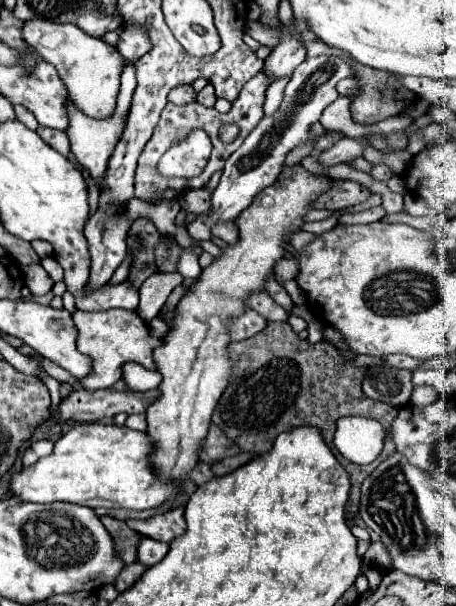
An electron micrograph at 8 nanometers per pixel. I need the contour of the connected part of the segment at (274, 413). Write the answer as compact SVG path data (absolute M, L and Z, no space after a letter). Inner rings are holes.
M270 321L270 327L266 327L262 335L256 335L254 339L242 343L232 343L230 353L234 361L234 375L230 377L228 387L218 399L218 405L212 413L212 423L218 425L226 433L226 437L230 437L242 451L254 455L266 455L274 445L274 439L280 433L290 431L292 427L318 427L336 459L350 473L352 489L346 503L346 519L354 519L358 511L362 481L382 461L386 461L396 451L396 447L392 439L386 439L384 451L374 463L352 465L332 443L336 421L346 415L360 415L376 419L388 429L398 411L392 405L366 399L366 395L362 393L364 369L358 369L348 359L340 357L328 341L310 343L308 339L300 339L288 323Z

